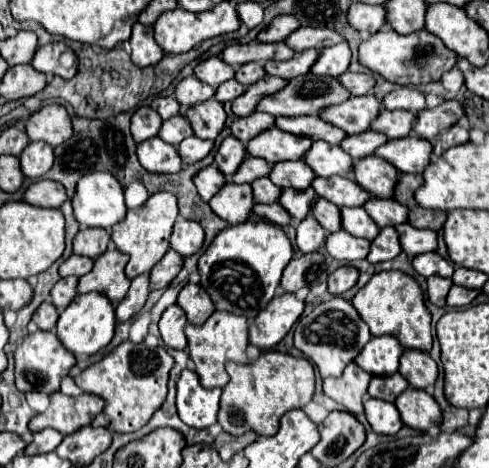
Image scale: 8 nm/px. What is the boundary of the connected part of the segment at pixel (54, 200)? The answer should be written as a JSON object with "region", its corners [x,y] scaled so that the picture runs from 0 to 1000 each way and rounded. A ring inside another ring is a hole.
{"region":[[[76,385],[55,402],[47,427],[63,440],[121,444],[137,427],[137,415],[133,402],[112,385]]]}

